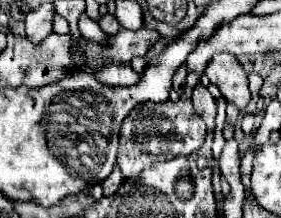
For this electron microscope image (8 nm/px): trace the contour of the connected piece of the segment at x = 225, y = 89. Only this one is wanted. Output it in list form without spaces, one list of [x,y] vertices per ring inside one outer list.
[[[221,53],[213,57],[205,69],[205,75],[209,77],[211,83],[219,87],[223,97],[229,103],[233,103],[239,111],[243,111],[251,101],[251,93],[247,87],[247,73],[237,61],[237,57],[229,53]]]

